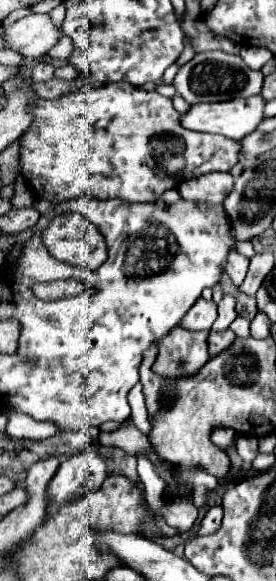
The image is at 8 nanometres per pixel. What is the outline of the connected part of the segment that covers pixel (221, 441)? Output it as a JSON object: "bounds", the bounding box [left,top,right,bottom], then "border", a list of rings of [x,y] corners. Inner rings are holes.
{"bounds":[212,428,234,450],"border":[[[218,428],[218,430],[214,430],[212,434],[214,434],[214,436],[212,436],[212,442],[214,442],[218,448],[228,450],[228,448],[234,446],[234,432],[232,432],[232,430],[228,430],[228,428]]]}

